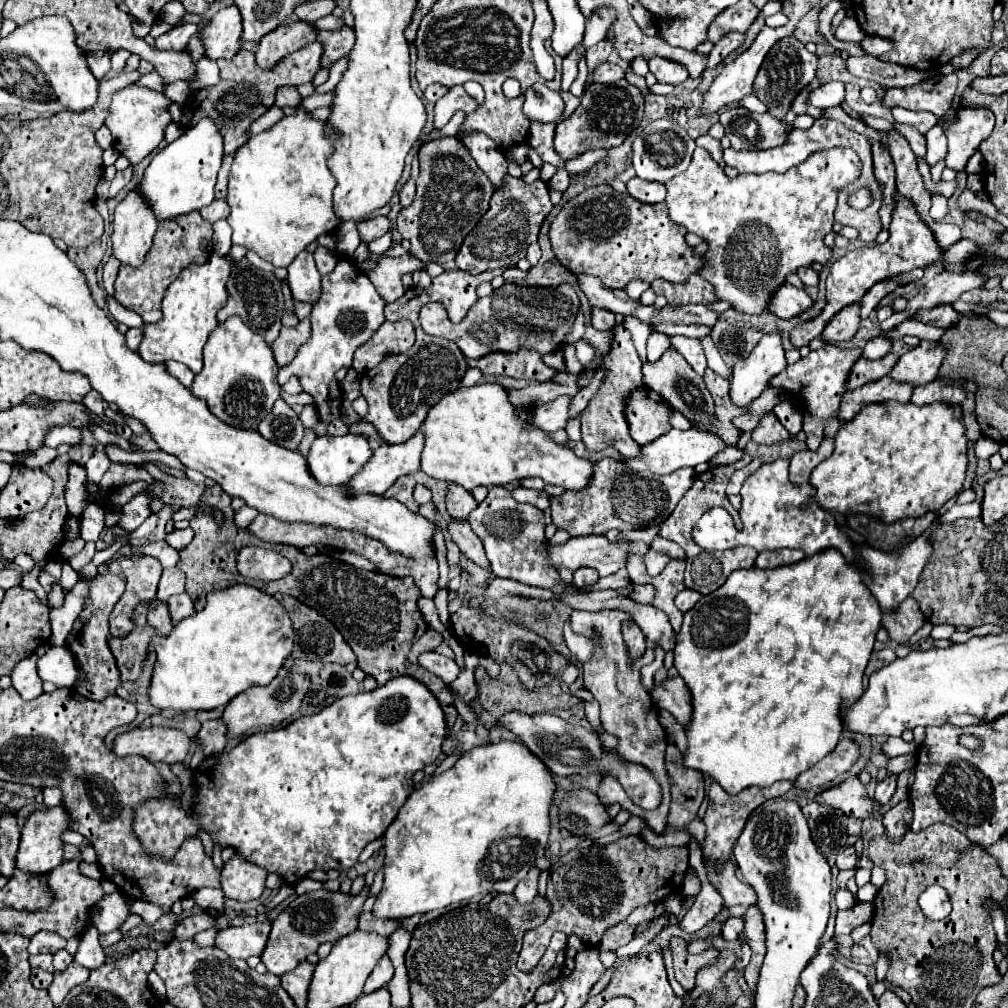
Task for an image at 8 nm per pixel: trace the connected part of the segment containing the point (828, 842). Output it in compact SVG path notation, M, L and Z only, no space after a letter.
M808 803L802 807L802 811L808 819L812 841L816 843L818 851L824 857L836 855L848 841L848 815L822 803Z

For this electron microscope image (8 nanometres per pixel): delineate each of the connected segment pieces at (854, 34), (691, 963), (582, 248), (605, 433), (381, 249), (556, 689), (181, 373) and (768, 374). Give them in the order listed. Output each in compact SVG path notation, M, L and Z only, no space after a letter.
M844 19L836 29L834 29L834 37L840 41L862 41L866 37L866 33L862 33L862 29L858 29L858 21L854 19Z
M672 937L670 939L670 953L674 957L674 973L676 973L676 979L678 979L678 983L684 989L692 989L694 987L696 971L700 971L702 967L714 963L714 959L718 957L718 951L716 949L708 949L708 951L704 951L700 955L688 953L686 941L680 939L680 937Z
M608 185L588 187L568 201L550 225L550 241L556 259L574 273L602 279L604 285L624 289L630 281L666 279L682 283L702 265L684 241L686 229L668 219L666 203L644 205Z
M622 323L616 325L614 333L616 337L612 353L608 357L602 357L602 363L610 371L608 379L582 413L582 443L590 455L604 451L608 445L614 445L622 455L638 457L640 445L634 443L634 439L630 437L626 423L626 401L630 401L630 393L634 393L634 389L642 387L642 361L638 359L636 347L630 339L630 331Z
M387 232L382 237L373 240L368 244L368 249L374 254L385 253L392 245L391 233Z
M502 665L502 673L500 673L498 679L488 677L488 673L486 673L482 667L478 667L478 669L476 669L476 683L478 683L478 687L480 687L480 697L478 697L478 699L480 699L482 707L484 707L492 717L496 717L496 719L500 719L502 715L506 715L506 713L510 713L510 711L520 711L520 713L530 713L530 715L534 715L534 713L552 711L552 709L570 709L570 707L574 707L574 705L578 705L578 703L582 701L580 697L562 691L562 687L560 687L558 681L546 685L546 689L540 689L540 691L536 691L536 693L530 693L530 691L526 691L526 689L520 685L520 681L518 681L514 669L508 667L508 665Z
M170 360L166 362L167 371L176 377L186 388L190 389L195 374L184 364Z
M776 329L764 335L746 359L734 365L730 383L730 397L734 405L750 405L752 399L760 397L760 393L768 387L768 381L786 369L786 365L782 333Z

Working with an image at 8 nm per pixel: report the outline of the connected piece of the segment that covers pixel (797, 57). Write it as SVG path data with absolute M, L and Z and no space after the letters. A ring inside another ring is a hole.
M794 35L780 39L770 49L758 71L758 77L754 81L754 95L760 97L770 107L770 115L782 119L784 113L790 109L790 103L796 97L796 93L816 77L816 65L818 65L818 55L810 53L804 47L804 43L800 43Z

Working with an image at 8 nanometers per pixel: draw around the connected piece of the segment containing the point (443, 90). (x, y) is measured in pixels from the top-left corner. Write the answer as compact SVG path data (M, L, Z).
M434 83L434 85L430 85L426 91L424 91L424 97L428 99L428 101L432 101L432 103L436 103L440 97L444 97L448 93L448 87L444 87L444 85L438 85L438 83Z

